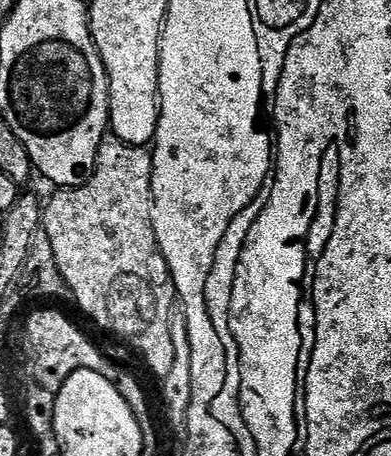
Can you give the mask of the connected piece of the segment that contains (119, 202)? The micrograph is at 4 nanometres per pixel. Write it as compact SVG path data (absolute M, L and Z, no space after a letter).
M108 135L103 138L99 154L95 160L95 170L88 181L84 185L78 185L75 189L59 187L54 192L55 194L43 205L41 228L49 235L49 243L53 243L53 255L57 259L57 267L61 271L65 283L71 289L74 304L79 304L83 308L84 315L92 317L101 328L116 333L123 341L128 341L143 356L144 363L156 373L156 378L167 377L169 371L173 371L173 338L169 336L169 311L177 304L177 294L171 272L167 266L167 260L163 252L159 250L157 235L153 231L153 219L151 218L151 153L144 146L127 145L121 138Z

